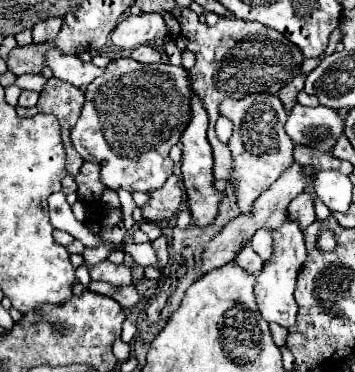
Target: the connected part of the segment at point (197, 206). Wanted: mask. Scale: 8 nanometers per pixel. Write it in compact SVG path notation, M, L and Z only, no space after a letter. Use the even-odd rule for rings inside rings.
M193 91L191 97L191 121L185 127L185 133L181 135L181 151L183 151L183 159L181 159L181 171L183 171L183 183L187 189L187 197L189 197L189 209L193 213L193 219L197 225L209 225L213 223L217 211L219 211L219 201L221 201L221 193L213 187L213 153L211 153L211 145L207 141L207 113L203 107L201 97Z

